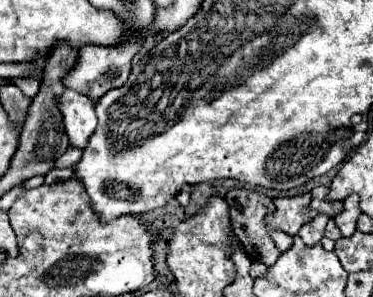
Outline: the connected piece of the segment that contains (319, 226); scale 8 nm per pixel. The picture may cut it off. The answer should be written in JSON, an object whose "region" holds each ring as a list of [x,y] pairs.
{"region":[[[319,213],[313,221],[305,223],[305,225],[301,227],[301,231],[299,231],[299,237],[303,239],[303,243],[307,243],[307,245],[315,245],[315,243],[319,243],[321,237],[323,237],[323,233],[325,233],[325,225],[327,225],[329,219],[331,219],[329,215]]]}

